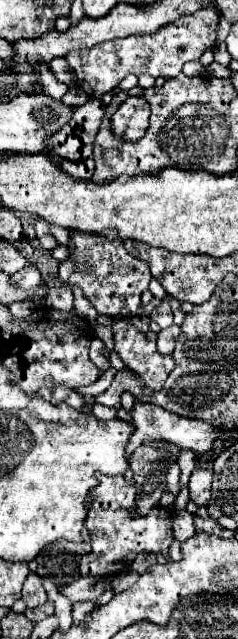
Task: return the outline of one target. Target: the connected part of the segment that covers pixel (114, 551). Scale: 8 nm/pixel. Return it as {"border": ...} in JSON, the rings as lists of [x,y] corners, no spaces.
{"border":[[[100,475],[98,487],[90,493],[90,511],[86,517],[86,529],[92,537],[92,551],[82,555],[82,575],[114,575],[124,571],[138,553],[152,551],[168,555],[168,547],[174,541],[172,535],[172,509],[154,507],[146,517],[132,517],[128,509],[136,503],[136,485],[124,477]]]}

